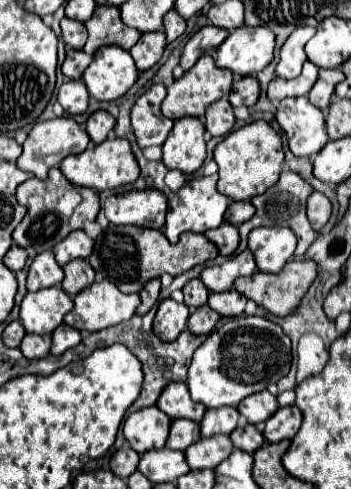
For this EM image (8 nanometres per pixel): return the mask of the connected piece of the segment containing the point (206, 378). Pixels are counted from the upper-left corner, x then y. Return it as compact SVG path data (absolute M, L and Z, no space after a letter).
M233 317L225 321L221 327L213 329L207 339L195 349L193 361L189 365L189 375L187 375L187 387L193 397L193 401L203 403L207 409L211 407L223 407L223 405L239 405L245 397L259 393L267 389L269 383L277 383L281 377L289 373L291 367L291 341L289 337L281 331L279 325L263 319L263 317Z

